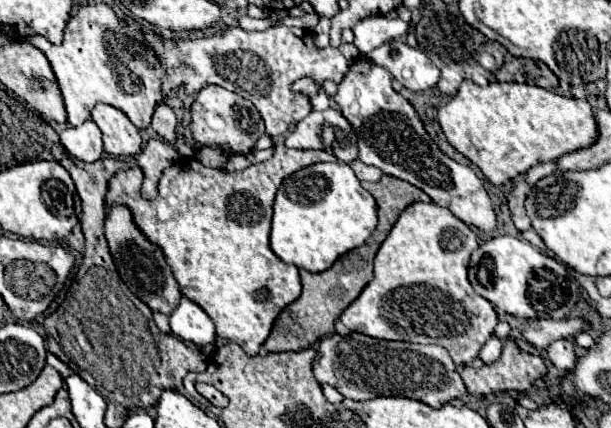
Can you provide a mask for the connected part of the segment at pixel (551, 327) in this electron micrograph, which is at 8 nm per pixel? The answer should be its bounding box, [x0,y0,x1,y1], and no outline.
[522,319,588,349]

